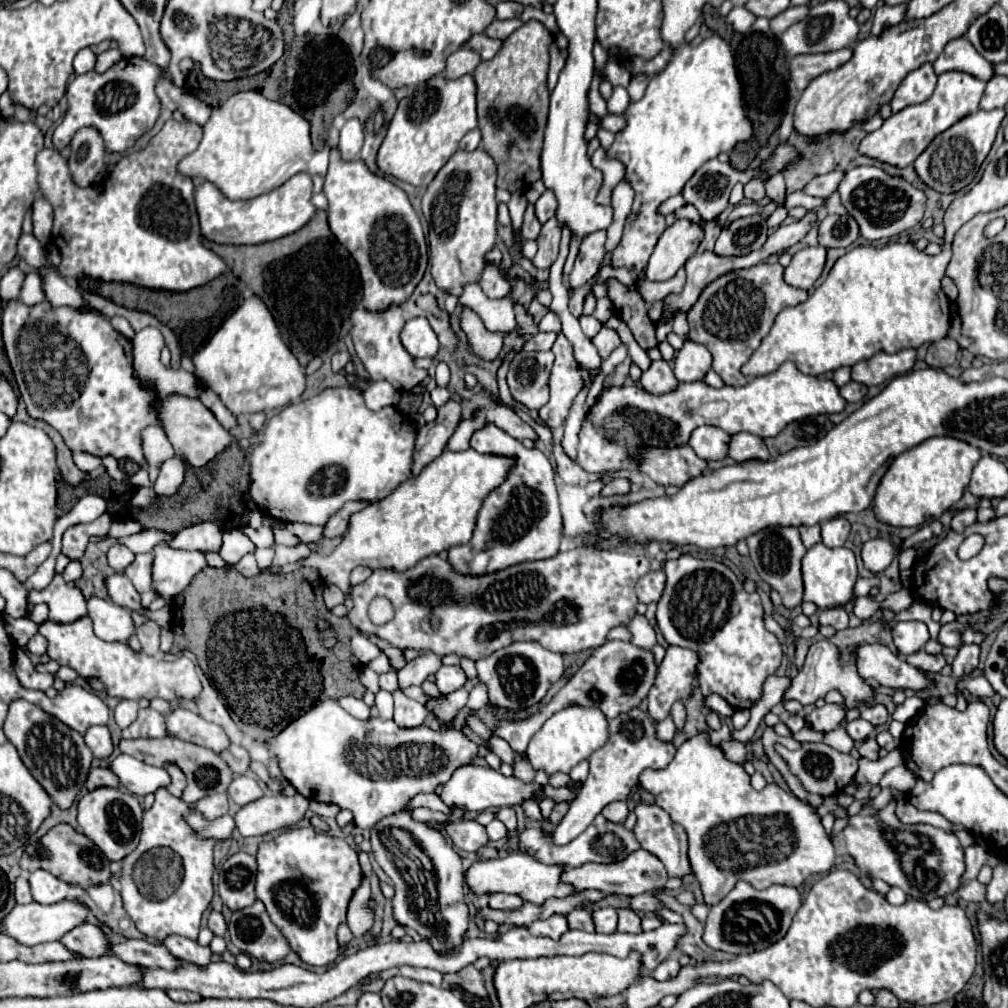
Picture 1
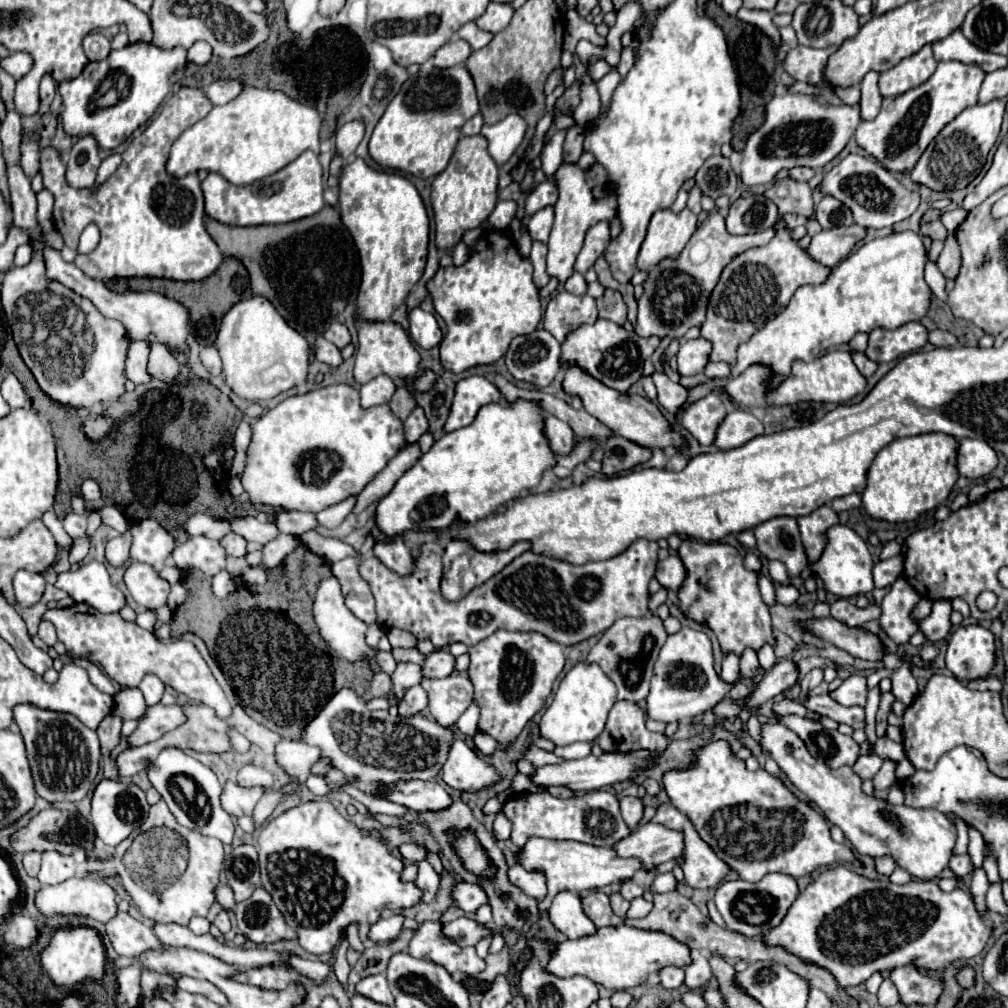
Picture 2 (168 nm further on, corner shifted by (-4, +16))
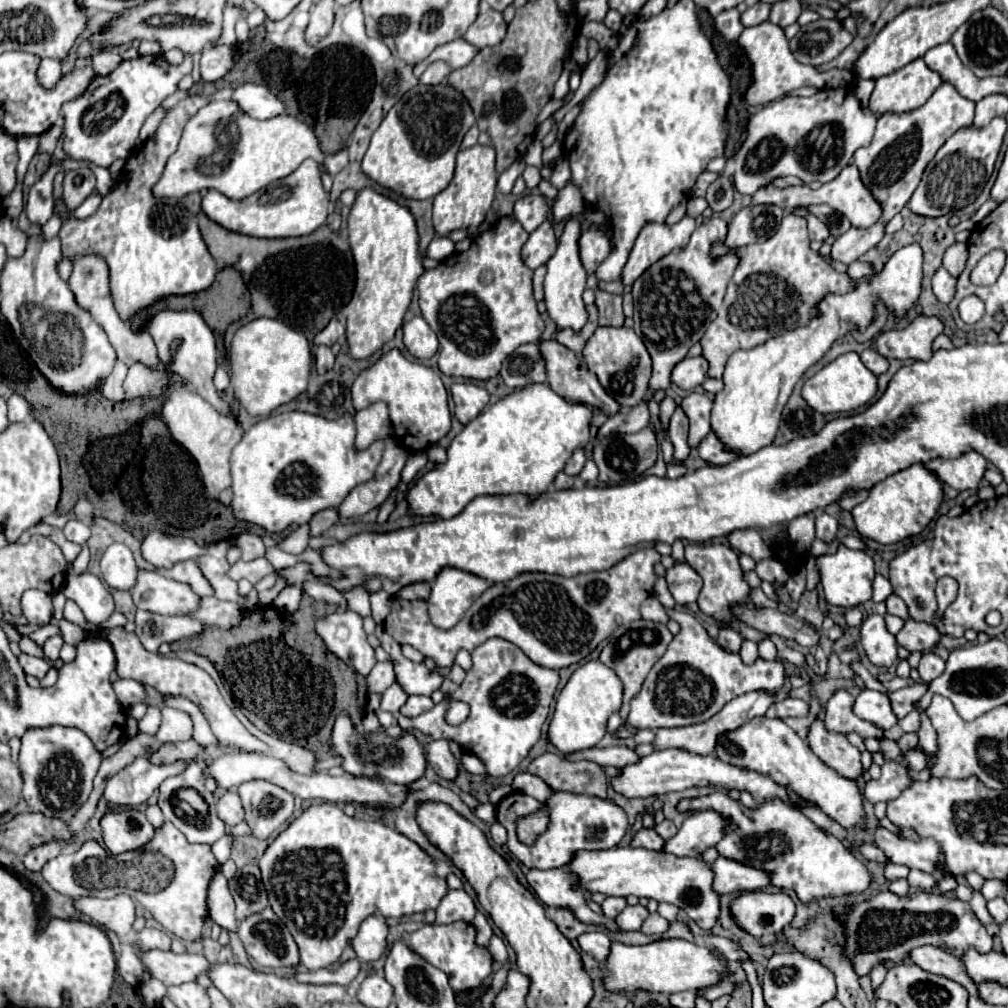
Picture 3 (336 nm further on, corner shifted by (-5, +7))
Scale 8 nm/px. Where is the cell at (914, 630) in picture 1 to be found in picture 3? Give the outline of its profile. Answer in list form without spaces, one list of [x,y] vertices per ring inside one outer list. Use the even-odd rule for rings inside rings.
[[[869,615],[861,623],[861,645],[865,657],[883,669],[889,669],[897,661],[897,643],[895,637],[887,631],[881,615]]]

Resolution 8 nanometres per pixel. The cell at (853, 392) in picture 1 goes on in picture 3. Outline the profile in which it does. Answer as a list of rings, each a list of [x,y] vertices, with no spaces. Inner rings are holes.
[[[871,347],[871,349],[865,349],[865,351],[861,353],[861,361],[863,361],[865,367],[871,369],[875,375],[885,373],[887,367],[889,367],[889,361],[887,361],[883,355],[879,355],[873,347]]]

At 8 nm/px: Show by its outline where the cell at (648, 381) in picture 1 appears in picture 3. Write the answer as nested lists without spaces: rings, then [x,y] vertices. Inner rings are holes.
[[[677,407],[671,417],[671,427],[669,427],[669,439],[675,447],[673,457],[677,463],[683,463],[691,451],[691,447],[687,445],[687,429],[689,429],[689,421],[685,413],[681,413],[681,407]]]

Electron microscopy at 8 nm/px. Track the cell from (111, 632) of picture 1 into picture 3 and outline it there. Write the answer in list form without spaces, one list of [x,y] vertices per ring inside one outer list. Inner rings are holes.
[[[91,573],[69,575],[63,585],[63,595],[67,599],[73,599],[81,607],[85,619],[95,625],[103,623],[115,611],[109,589],[101,583],[99,577]]]

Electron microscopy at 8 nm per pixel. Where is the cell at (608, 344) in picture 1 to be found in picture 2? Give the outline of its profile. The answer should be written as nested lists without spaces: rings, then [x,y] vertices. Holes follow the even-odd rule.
[[[606,290],[602,298],[596,300],[598,302],[598,310],[600,310],[600,318],[606,318],[618,326],[624,326],[626,322],[626,304],[620,296],[620,292],[616,290]]]

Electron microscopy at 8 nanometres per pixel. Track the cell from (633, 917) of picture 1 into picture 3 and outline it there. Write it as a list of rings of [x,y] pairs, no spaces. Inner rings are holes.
[[[655,911],[645,919],[645,925],[641,927],[643,933],[651,933],[651,935],[663,935],[669,929],[669,923]]]

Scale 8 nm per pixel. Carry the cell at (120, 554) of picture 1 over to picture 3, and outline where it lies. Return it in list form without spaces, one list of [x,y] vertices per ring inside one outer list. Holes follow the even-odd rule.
[[[113,543],[101,557],[101,573],[111,589],[129,591],[137,583],[137,563],[133,553],[123,543]]]

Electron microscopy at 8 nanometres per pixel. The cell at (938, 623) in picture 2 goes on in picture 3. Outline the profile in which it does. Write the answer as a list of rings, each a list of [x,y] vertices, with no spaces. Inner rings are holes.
[[[907,619],[903,629],[895,635],[899,647],[905,647],[909,651],[921,651],[921,653],[931,651],[939,641],[939,637],[941,635],[937,633],[937,629],[933,629],[933,625],[917,623],[913,619]]]

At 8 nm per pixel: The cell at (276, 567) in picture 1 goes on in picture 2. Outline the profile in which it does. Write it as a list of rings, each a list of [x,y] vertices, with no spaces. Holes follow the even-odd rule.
[[[280,534],[276,540],[268,542],[264,546],[264,560],[262,564],[268,566],[268,568],[274,568],[278,566],[292,550],[296,550],[298,546],[298,538],[292,536],[292,534]]]

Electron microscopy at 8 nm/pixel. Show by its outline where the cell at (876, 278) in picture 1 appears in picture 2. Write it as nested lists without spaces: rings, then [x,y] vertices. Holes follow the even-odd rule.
[[[912,230],[892,232],[890,236],[874,238],[874,240],[866,242],[862,248],[852,252],[846,260],[836,264],[832,268],[832,274],[822,284],[800,286],[794,292],[794,296],[790,298],[788,306],[774,320],[770,320],[762,330],[758,330],[748,342],[744,342],[738,348],[738,360],[736,360],[736,366],[732,368],[730,376],[742,374],[752,364],[766,364],[774,370],[772,384],[778,384],[780,380],[784,380],[784,376],[788,376],[790,364],[796,358],[810,362],[812,358],[824,354],[832,346],[848,344],[858,332],[868,334],[874,328],[894,330],[906,322],[922,320],[928,314],[930,302],[932,302],[932,292],[924,280],[924,266],[928,262],[930,262],[928,250],[926,250],[922,238]]]

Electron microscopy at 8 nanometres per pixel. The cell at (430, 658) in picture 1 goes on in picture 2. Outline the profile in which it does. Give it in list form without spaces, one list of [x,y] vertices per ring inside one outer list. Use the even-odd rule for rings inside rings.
[[[400,662],[396,672],[392,674],[392,692],[400,698],[406,688],[418,684],[422,680],[422,668],[414,662]]]

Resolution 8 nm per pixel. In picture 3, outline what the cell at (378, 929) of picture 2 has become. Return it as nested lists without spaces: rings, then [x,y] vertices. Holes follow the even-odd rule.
[[[367,917],[349,945],[353,947],[359,959],[375,961],[385,951],[385,939],[387,939],[387,923],[379,917]]]

